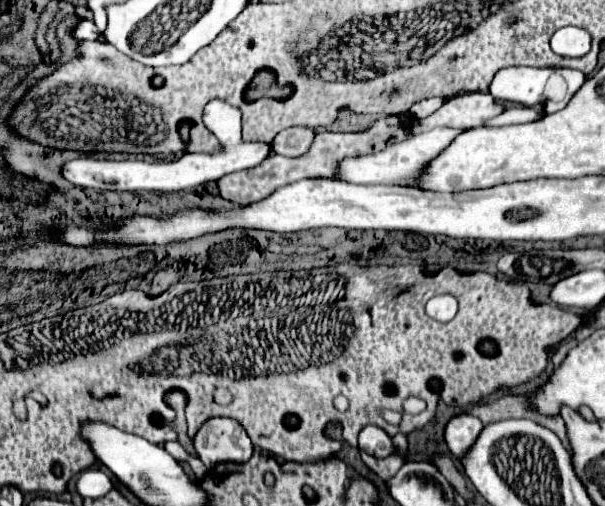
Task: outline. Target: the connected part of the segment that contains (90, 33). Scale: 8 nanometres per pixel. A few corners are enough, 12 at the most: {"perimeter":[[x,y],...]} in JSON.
{"perimeter":[[81,19],[75,27],[75,39],[99,39],[93,21]]}

